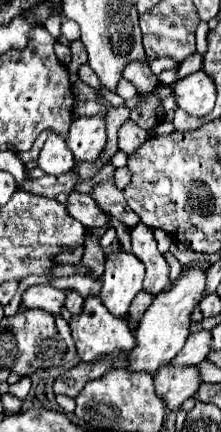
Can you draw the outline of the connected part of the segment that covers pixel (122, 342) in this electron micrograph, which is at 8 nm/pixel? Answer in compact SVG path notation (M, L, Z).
M91 296L83 302L81 314L73 314L71 320L69 320L69 326L71 326L71 332L73 332L77 354L85 362L93 362L97 356L105 356L113 350L129 352L129 350L135 348L135 336L129 330L125 318L115 318L97 296Z

